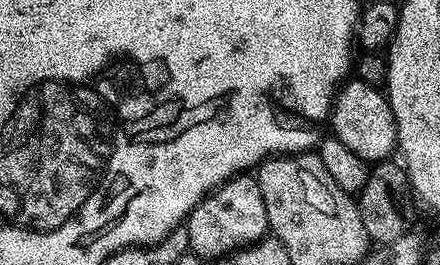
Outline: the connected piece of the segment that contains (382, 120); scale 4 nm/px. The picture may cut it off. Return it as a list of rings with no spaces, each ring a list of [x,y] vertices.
[[[358,79],[348,80],[336,92],[329,114],[330,125],[333,136],[341,139],[341,143],[345,143],[345,147],[349,147],[349,151],[353,151],[353,155],[357,155],[363,161],[386,161],[396,152],[399,136],[395,116],[386,96],[374,85]]]

